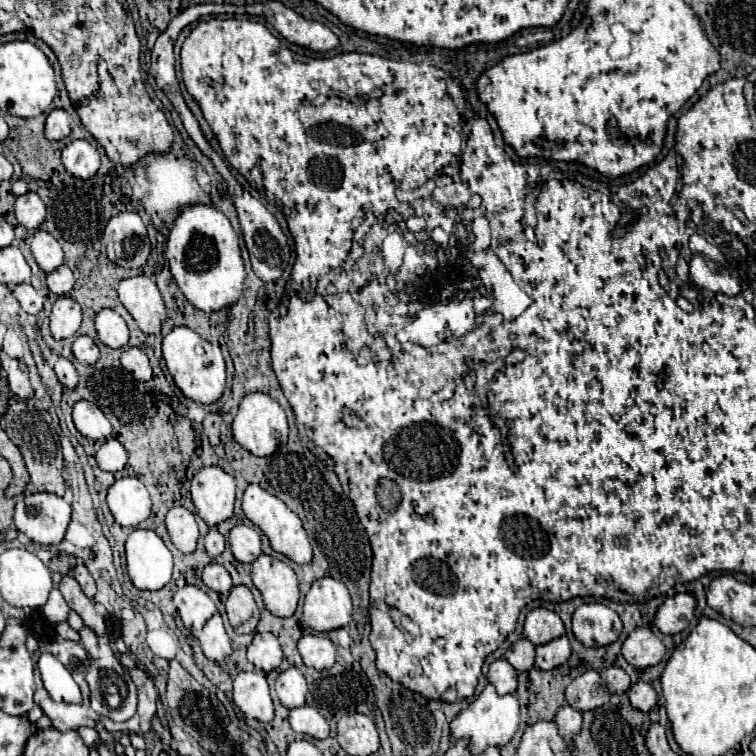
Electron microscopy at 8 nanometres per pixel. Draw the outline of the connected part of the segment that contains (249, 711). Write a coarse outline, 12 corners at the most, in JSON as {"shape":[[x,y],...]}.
{"shape":[[262,672],[234,678],[234,704],[246,718],[270,722],[274,706]]}

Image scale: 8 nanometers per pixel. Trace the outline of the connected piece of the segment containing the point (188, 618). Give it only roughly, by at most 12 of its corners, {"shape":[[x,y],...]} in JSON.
{"shape":[[196,586],[174,594],[182,624],[198,636],[216,614],[214,602]]}

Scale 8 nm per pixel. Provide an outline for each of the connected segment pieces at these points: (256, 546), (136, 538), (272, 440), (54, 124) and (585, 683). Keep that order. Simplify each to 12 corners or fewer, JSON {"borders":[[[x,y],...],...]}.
{"borders":[[[246,524],[230,530],[230,550],[238,562],[262,554],[260,534]],[[152,530],[126,540],[126,570],[138,590],[172,578],[172,554]],[[242,398],[234,440],[254,456],[272,456],[288,440],[276,400]],[[52,110],[46,118],[48,140],[68,138],[72,118],[66,110]],[[596,670],[574,678],[566,702],[578,712],[604,706],[610,692]]]}

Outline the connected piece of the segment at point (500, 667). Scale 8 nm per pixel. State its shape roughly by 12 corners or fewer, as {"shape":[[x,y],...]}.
{"shape":[[504,660],[490,664],[488,682],[500,696],[516,692],[518,672]]}

